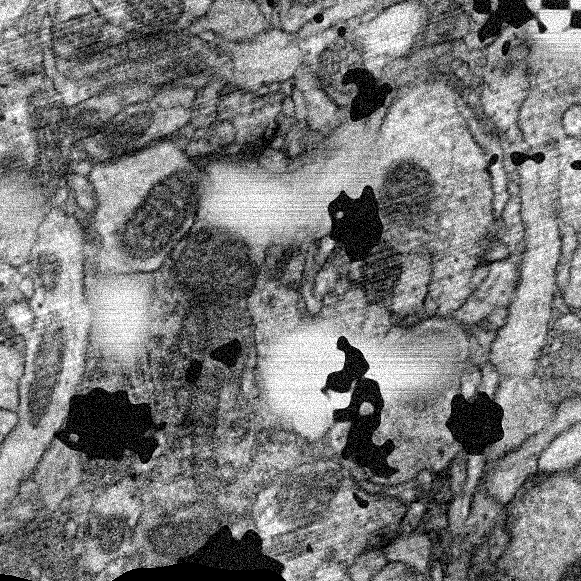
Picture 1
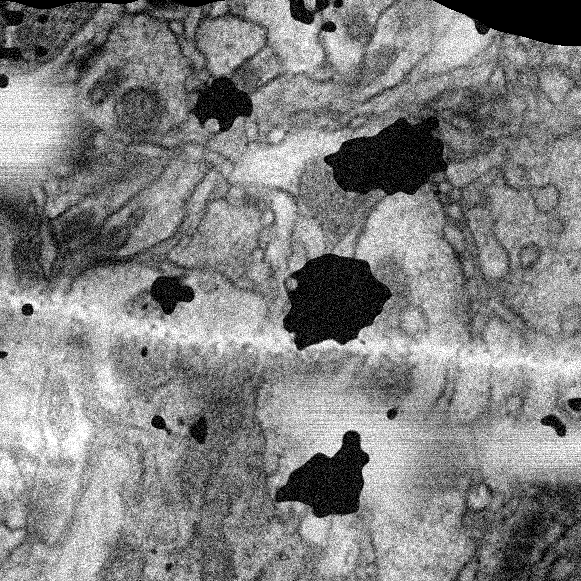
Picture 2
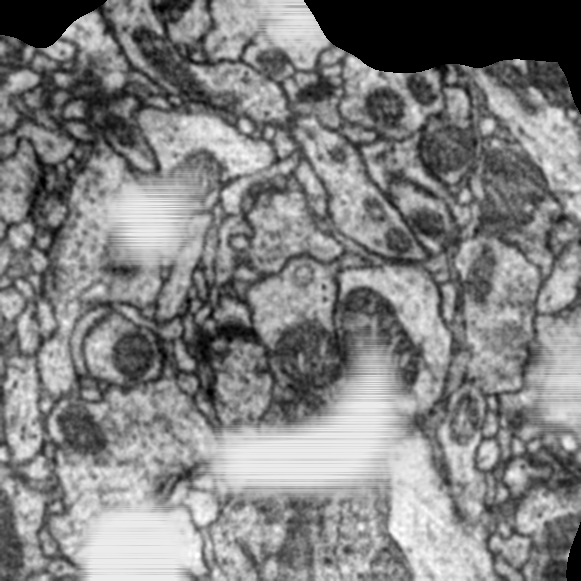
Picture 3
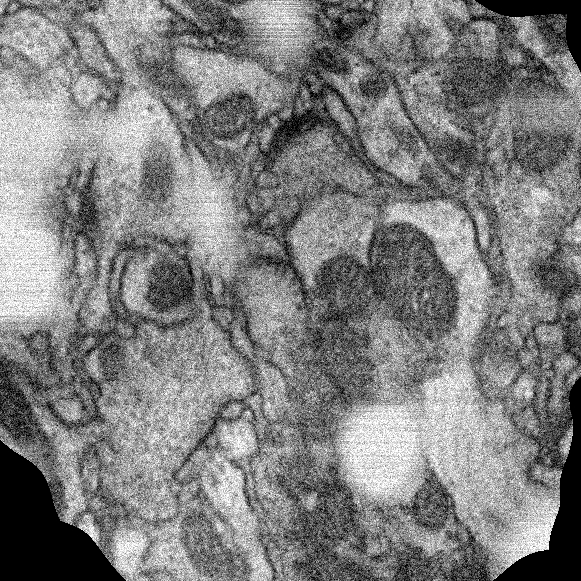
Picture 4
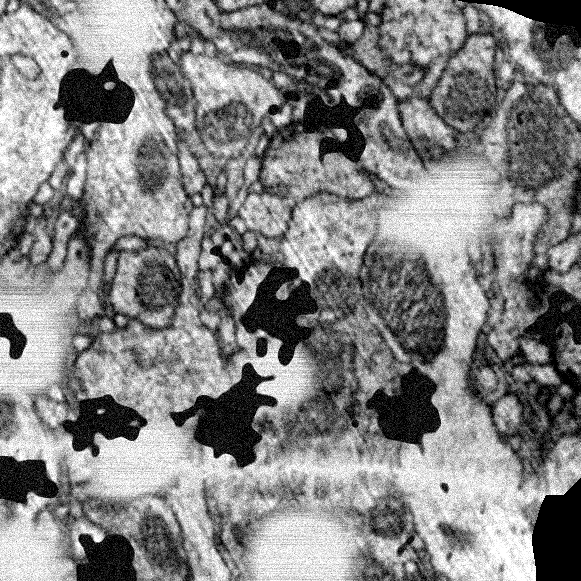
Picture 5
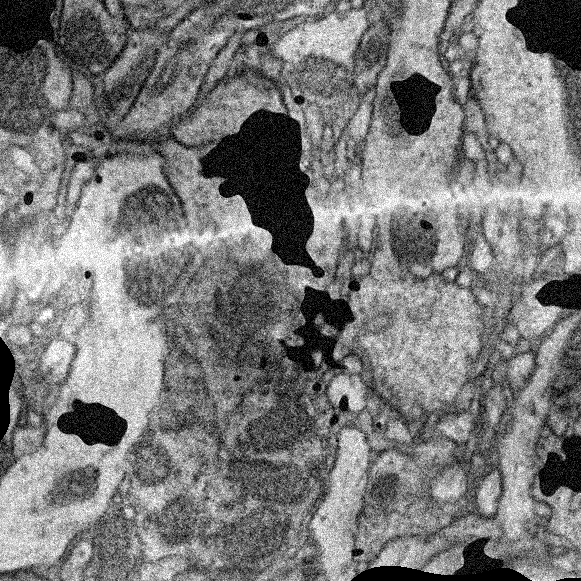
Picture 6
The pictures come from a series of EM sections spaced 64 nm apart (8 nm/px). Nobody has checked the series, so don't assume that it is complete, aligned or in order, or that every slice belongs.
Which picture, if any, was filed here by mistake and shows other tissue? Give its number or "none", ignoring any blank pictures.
none

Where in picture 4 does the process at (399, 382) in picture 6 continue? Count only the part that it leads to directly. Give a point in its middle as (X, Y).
(159, 394)

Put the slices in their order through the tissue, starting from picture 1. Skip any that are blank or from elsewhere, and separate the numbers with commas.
1, 2, 3, 4, 5, 6

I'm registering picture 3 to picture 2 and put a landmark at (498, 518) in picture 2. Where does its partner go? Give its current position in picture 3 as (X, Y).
(21, 488)

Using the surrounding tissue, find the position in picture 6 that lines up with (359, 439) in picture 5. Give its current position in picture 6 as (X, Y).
(207, 384)

